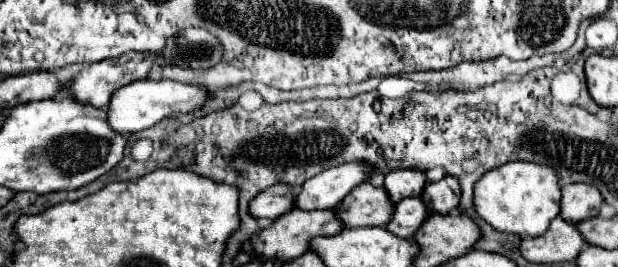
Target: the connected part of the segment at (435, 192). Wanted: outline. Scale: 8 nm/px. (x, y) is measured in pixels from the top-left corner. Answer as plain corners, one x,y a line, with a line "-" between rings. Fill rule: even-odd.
447,175
441,181
427,183
421,197
425,205
431,209
431,213
443,213
443,215
453,213
459,207
459,199
461,199
459,179
453,175

